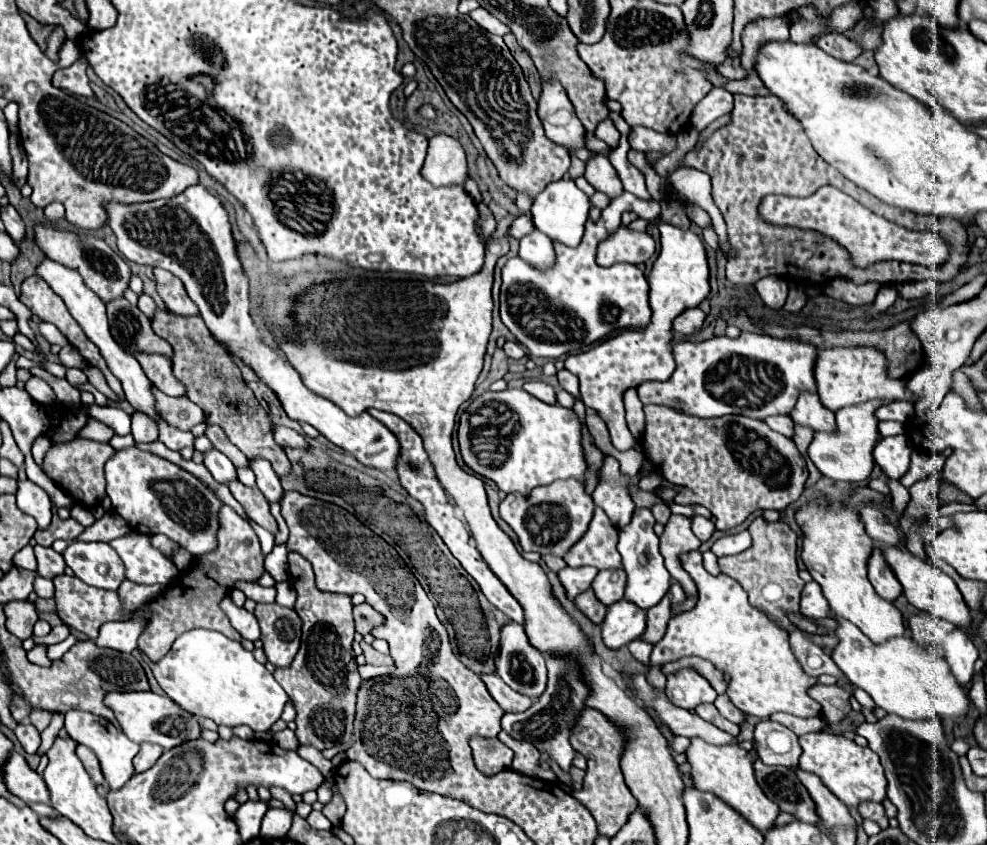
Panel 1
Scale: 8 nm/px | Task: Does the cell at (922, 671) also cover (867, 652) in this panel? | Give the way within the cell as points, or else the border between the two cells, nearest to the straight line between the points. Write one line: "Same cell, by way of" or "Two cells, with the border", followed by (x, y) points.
Same cell, by way of (921, 666), (879, 663)

